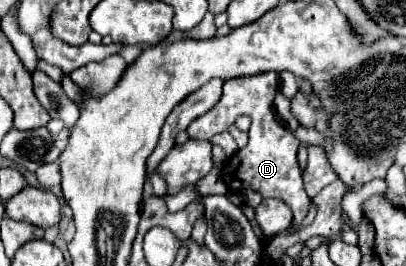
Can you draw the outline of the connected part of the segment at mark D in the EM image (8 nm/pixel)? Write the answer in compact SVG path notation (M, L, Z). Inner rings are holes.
M269 71L269 73L259 73L251 77L235 77L227 79L223 85L223 95L219 103L207 111L205 115L197 117L189 127L189 137L198 140L210 140L215 134L227 131L241 115L251 117L251 129L249 129L249 145L245 149L239 149L236 158L232 156L223 170L223 181L229 187L229 191L235 191L235 181L241 189L251 189L257 191L261 197L279 197L293 209L293 225L285 233L295 233L299 225L303 223L311 199L307 197L303 189L303 179L301 179L301 169L297 163L297 147L299 141L297 137L285 129L273 113L273 97L275 89L279 85L279 75ZM233 167L237 167L234 171Z

